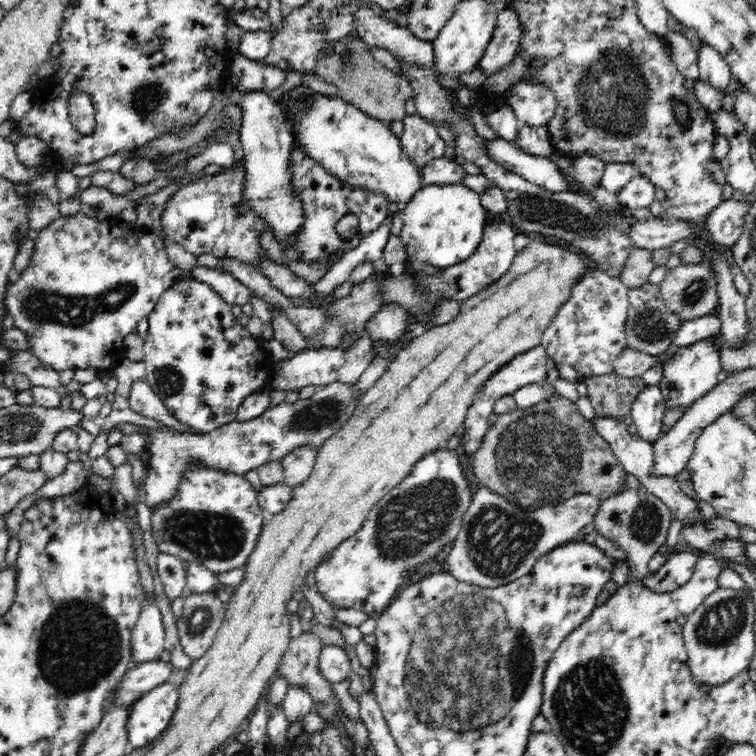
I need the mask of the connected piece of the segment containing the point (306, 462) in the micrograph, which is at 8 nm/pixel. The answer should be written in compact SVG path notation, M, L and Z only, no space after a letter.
M302 446L281 459L283 483L293 488L305 482L312 473L317 452L314 447Z

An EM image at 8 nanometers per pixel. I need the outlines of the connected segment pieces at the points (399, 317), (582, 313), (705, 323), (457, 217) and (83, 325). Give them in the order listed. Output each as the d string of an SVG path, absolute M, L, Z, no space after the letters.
M395 302L376 310L366 324L366 334L373 340L387 340L392 346L408 332L408 313Z
M593 267L558 308L554 320L542 334L541 345L557 364L570 364L584 376L600 376L613 371L616 357L627 347L625 326L628 320L628 289L618 276Z
M712 313L700 318L693 318L680 324L678 332L674 334L672 346L685 347L698 342L698 340L702 340L702 338L718 335L720 332L721 320L719 319L719 315Z
M462 184L423 185L400 211L403 226L399 238L408 256L442 269L472 256L487 225L481 195Z
M80 211L76 216L61 216L32 236L36 243L28 267L21 275L13 275L6 288L4 307L9 325L25 332L31 351L43 366L54 370L113 369L126 359L124 337L136 333L139 320L146 319L159 298L173 283L182 278L209 284L228 304L249 302L250 289L222 269L196 265L188 274L176 267L166 254L163 240L153 232L112 226L108 220L89 217Z

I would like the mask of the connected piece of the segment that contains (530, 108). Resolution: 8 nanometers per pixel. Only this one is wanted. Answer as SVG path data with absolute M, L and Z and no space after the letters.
M520 80L512 85L504 96L522 125L538 128L547 124L556 114L558 99L547 86Z

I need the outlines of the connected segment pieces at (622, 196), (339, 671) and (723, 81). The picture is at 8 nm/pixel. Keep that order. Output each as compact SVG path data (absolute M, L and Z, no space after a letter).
M634 176L628 184L616 192L616 200L629 212L639 208L649 208L655 200L655 186L645 176Z
M323 645L318 656L318 669L320 673L331 682L348 682L348 678L353 675L350 657L348 653L336 645Z
M702 45L698 51L699 78L706 81L716 89L728 90L736 83L730 65L724 60L724 57L711 46Z

